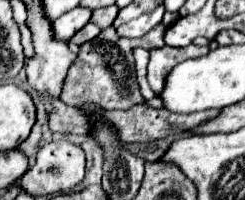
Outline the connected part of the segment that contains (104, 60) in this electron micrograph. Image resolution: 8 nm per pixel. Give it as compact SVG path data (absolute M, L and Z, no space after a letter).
M156 25L158 29L148 31L144 37L138 39L122 39L116 35L114 27L108 27L102 31L102 35L94 41L88 41L80 47L76 61L72 63L68 77L64 81L62 101L72 107L84 107L84 105L96 105L100 109L128 109L132 105L144 103L138 83L136 83L136 69L134 69L134 57L132 49L140 43L156 43L156 47L164 47L164 31L166 25Z

